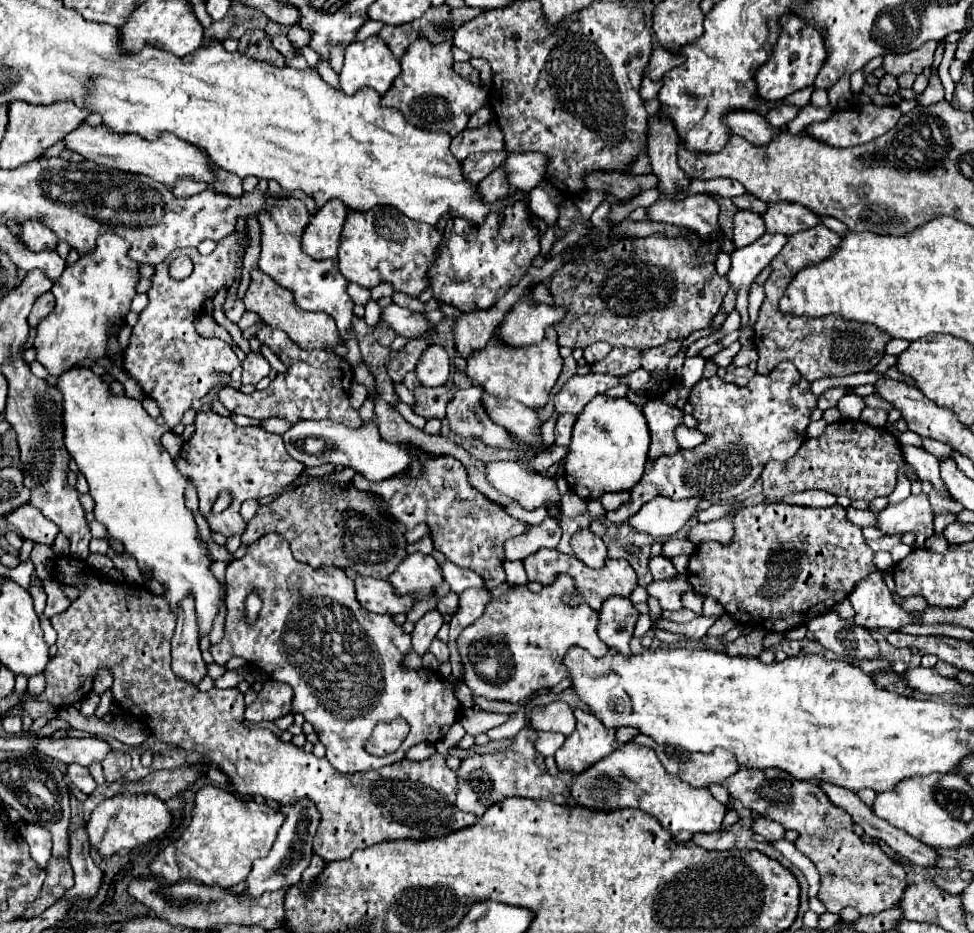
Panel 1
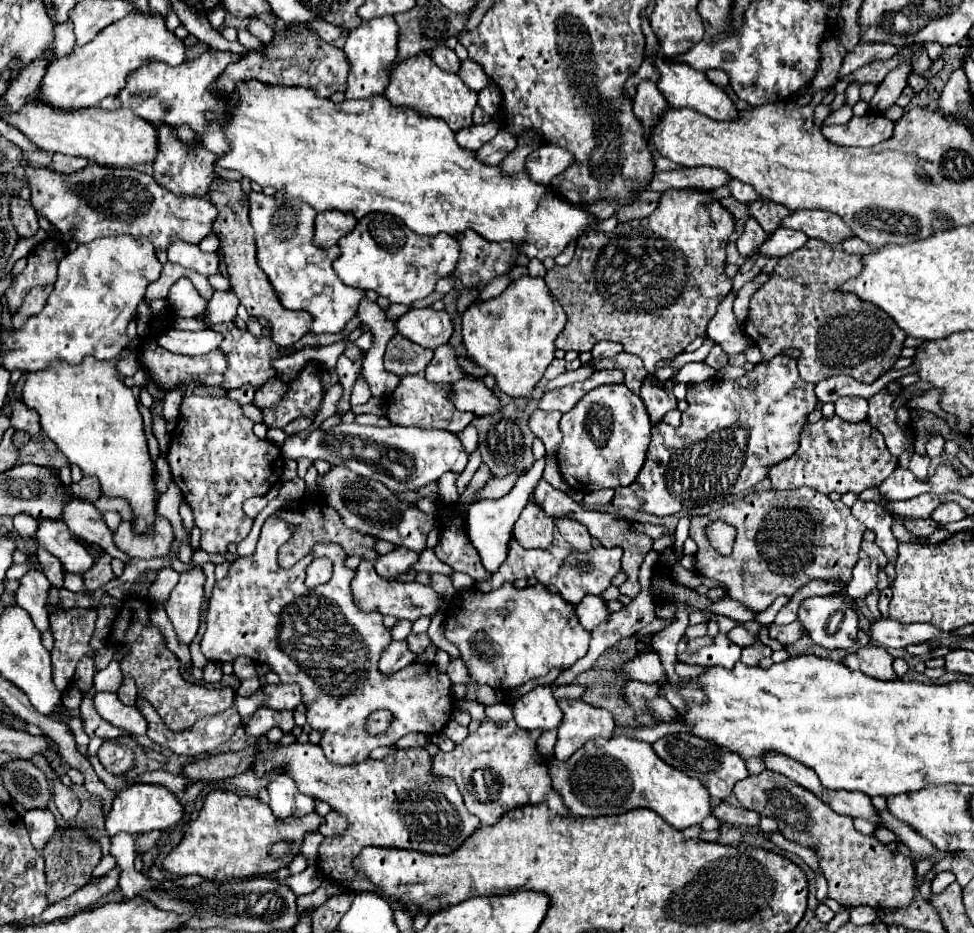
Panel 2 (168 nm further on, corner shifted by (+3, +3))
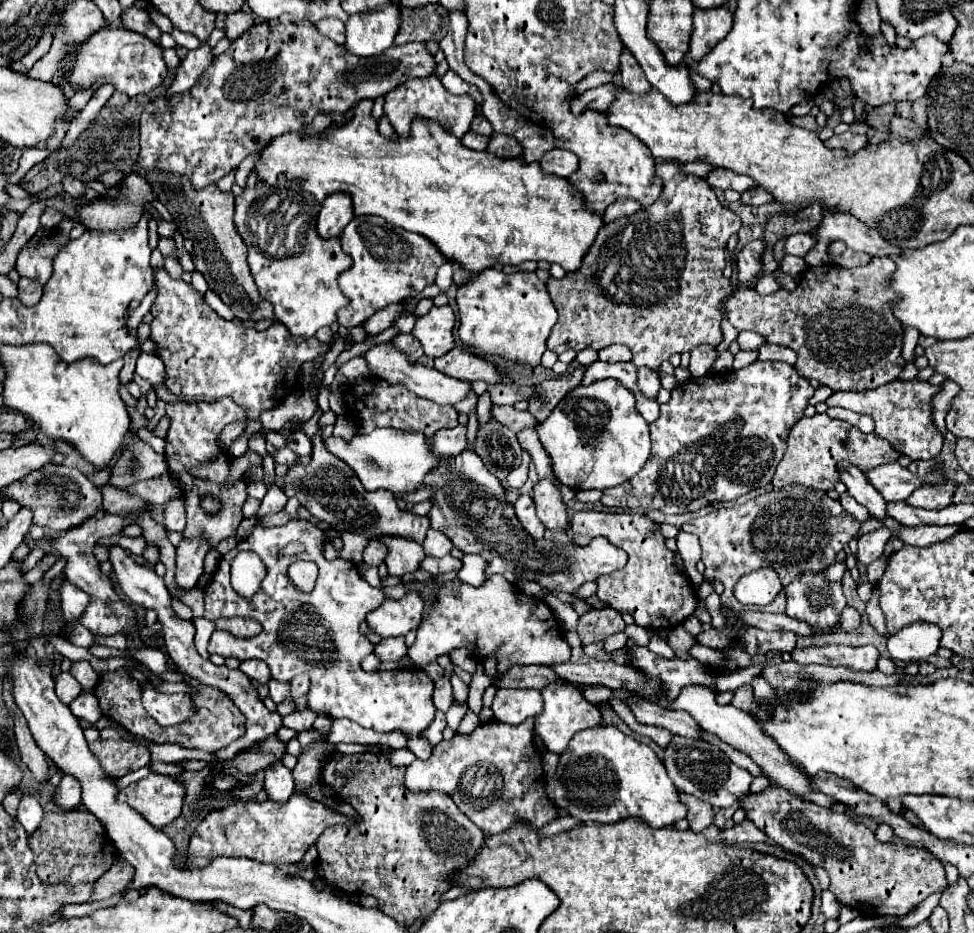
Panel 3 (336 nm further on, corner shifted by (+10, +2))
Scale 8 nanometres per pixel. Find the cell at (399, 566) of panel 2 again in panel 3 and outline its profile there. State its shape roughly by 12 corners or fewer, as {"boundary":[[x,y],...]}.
{"boundary":[[369,542],[363,562],[379,566],[387,556],[383,542]]}

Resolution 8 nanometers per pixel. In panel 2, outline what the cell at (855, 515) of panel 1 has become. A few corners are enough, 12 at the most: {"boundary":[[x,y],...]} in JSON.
{"boundary":[[856,501],[852,515],[876,533],[888,563],[898,559],[892,517],[868,501]]}

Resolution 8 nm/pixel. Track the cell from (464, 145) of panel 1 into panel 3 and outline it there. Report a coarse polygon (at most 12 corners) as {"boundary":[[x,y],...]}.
{"boundary":[[467,132],[461,144],[473,150],[485,150],[489,136]]}

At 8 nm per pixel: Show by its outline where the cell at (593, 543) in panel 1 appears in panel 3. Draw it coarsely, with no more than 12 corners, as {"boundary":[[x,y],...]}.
{"boundary":[[553,480],[533,486],[537,516],[549,530],[567,530],[567,508]]}

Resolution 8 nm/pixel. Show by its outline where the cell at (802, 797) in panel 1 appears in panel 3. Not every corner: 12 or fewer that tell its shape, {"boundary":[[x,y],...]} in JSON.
{"boundary":[[781,786],[741,806],[821,866],[843,906],[905,916],[947,886],[929,850],[883,844]]}

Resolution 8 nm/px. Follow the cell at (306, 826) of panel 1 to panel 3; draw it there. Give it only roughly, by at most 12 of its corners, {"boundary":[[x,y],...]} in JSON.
{"boundary":[[275,762],[265,774],[263,792],[271,802],[293,796],[291,770]]}

